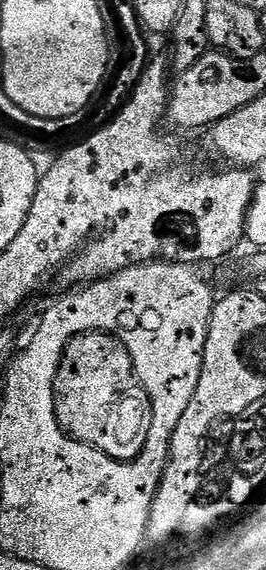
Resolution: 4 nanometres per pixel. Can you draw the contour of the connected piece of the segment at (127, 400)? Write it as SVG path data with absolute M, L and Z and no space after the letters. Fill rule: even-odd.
M86 332L70 340L57 368L54 413L58 425L70 438L102 452L116 461L132 462L143 452L152 426L151 400L139 382L127 348L110 333Z

